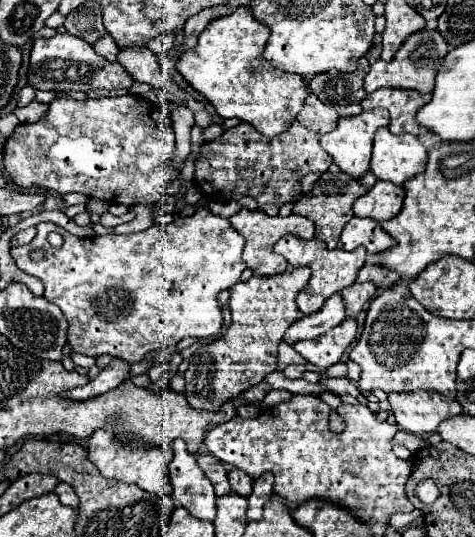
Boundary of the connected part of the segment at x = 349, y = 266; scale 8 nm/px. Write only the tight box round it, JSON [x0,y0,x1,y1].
[274,234,366,314]

